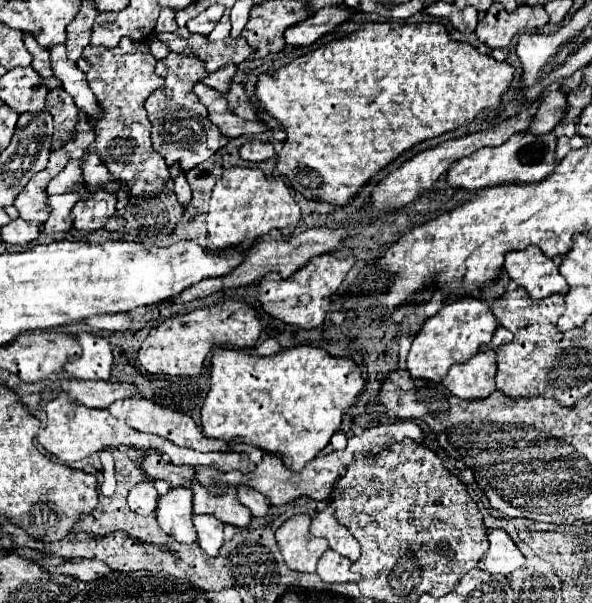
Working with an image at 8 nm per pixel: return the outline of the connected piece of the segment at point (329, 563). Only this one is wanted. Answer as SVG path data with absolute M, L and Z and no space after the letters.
M327 550L321 556L317 574L325 582L359 582L359 574L351 572L351 562L333 550Z

